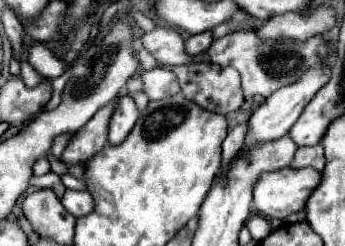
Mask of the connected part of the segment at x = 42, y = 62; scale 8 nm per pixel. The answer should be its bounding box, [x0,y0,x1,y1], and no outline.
[28,42,67,78]

